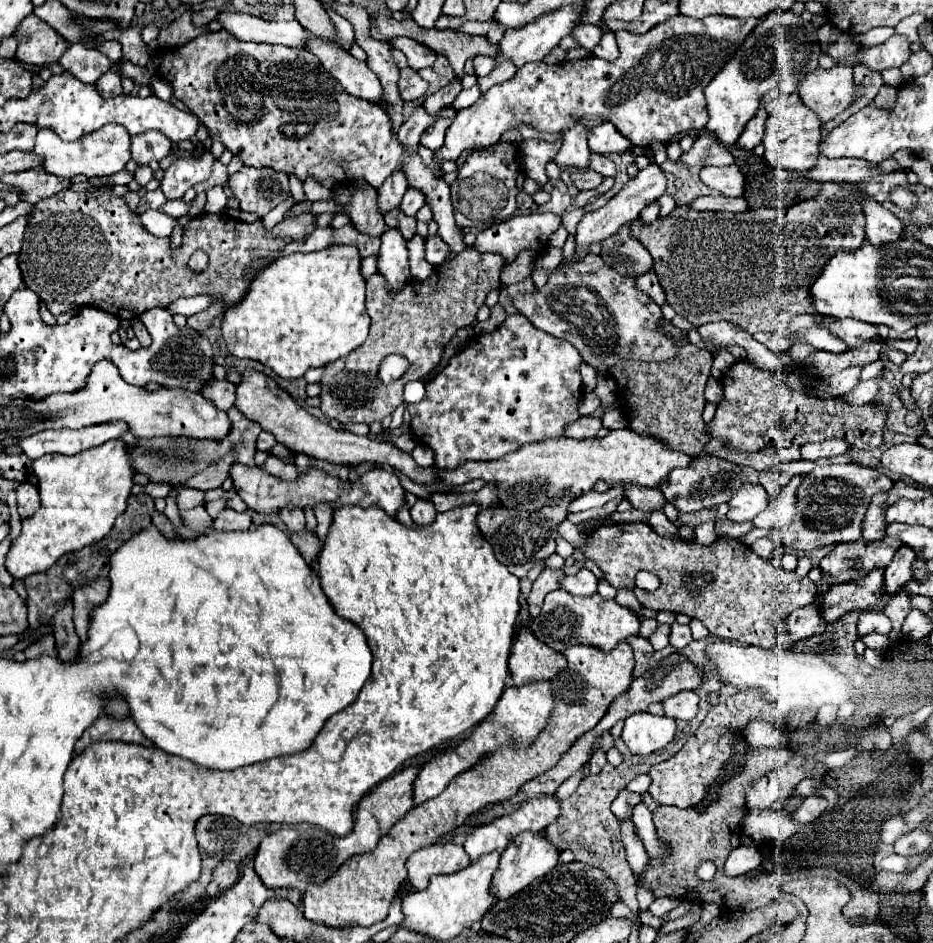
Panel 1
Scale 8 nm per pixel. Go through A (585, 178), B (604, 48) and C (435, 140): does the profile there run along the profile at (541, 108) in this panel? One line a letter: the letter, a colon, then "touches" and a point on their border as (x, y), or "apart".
A: apart
B: touches (615, 58)
C: touches (444, 138)

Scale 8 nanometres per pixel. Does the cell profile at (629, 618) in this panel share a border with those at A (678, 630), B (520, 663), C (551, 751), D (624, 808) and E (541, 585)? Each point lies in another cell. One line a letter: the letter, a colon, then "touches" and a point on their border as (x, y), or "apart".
A: apart
B: touches (543, 642)
C: touches (594, 646)
D: apart
E: touches (543, 601)

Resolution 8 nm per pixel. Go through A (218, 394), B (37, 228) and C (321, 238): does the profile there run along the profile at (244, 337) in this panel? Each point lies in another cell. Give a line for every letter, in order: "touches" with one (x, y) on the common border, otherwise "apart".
A: apart
B: touches (243, 296)
C: touches (305, 252)

